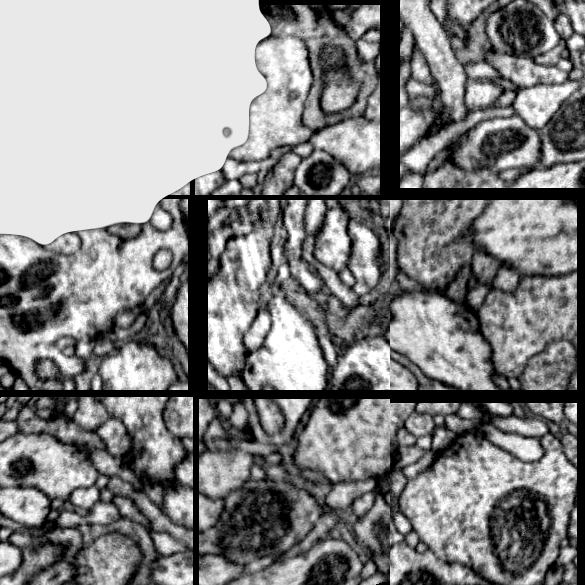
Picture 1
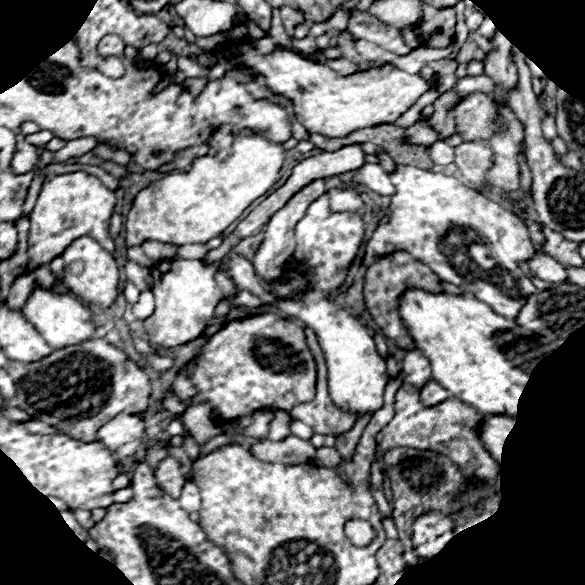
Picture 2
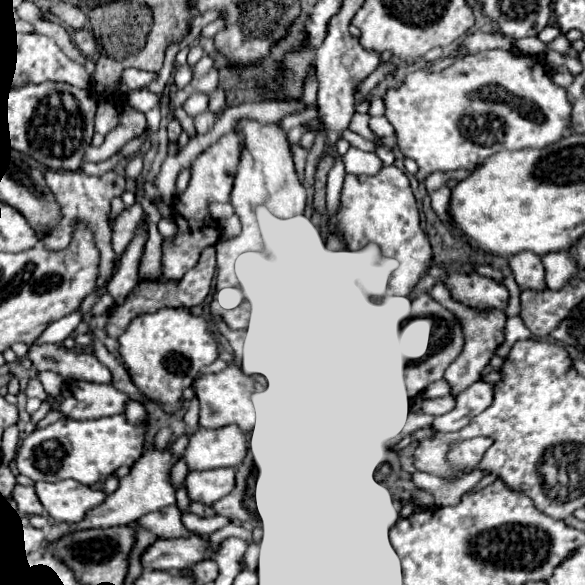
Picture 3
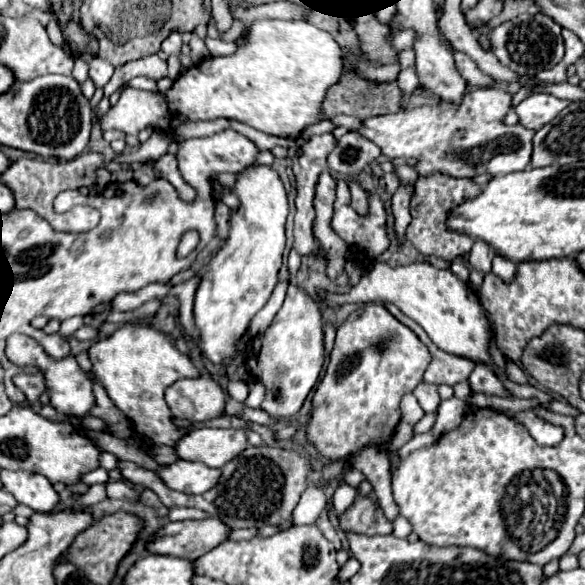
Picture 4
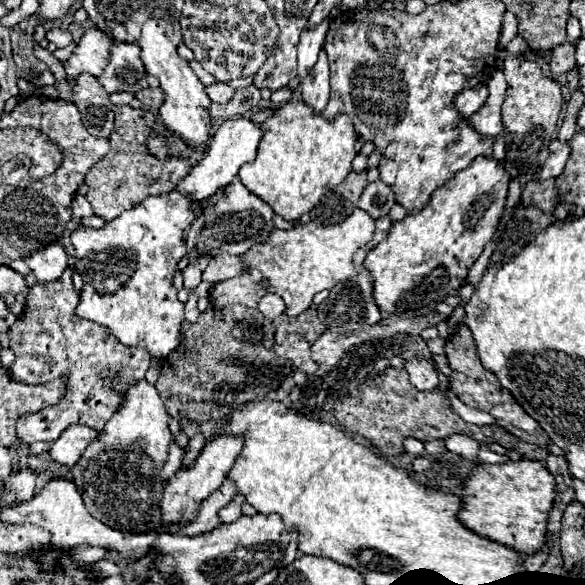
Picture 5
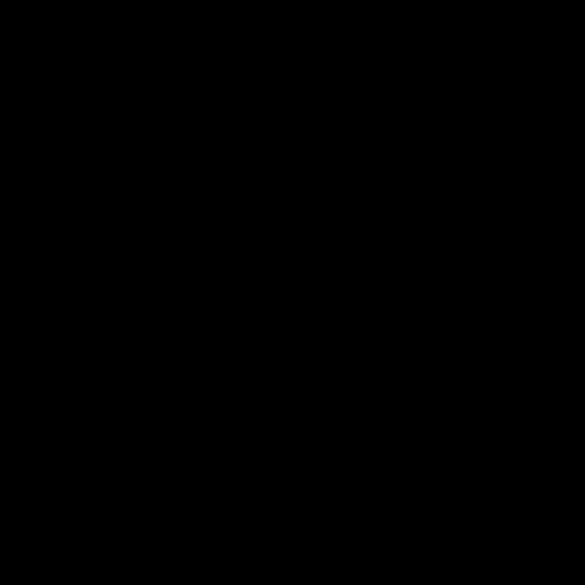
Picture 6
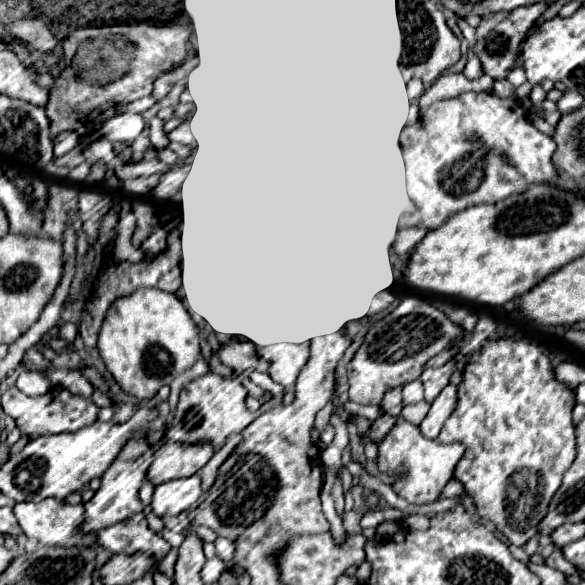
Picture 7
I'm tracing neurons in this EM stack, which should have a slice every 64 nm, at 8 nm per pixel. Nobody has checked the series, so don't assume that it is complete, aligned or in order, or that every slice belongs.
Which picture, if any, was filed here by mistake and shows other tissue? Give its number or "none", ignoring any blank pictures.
5

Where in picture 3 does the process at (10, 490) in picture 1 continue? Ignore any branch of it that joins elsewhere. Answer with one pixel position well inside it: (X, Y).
(65, 502)

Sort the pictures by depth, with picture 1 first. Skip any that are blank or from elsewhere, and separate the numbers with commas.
1, 4, 2, 3, 7

